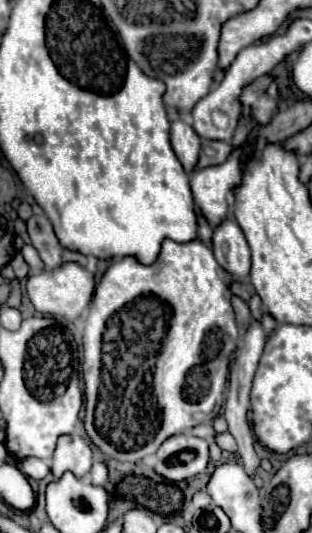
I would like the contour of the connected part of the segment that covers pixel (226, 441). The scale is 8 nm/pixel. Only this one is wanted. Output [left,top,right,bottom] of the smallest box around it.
[211,432,237,452]

